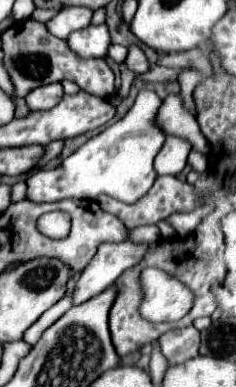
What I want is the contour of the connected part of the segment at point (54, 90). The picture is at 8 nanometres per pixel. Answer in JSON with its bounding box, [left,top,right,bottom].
[26,83,64,111]

